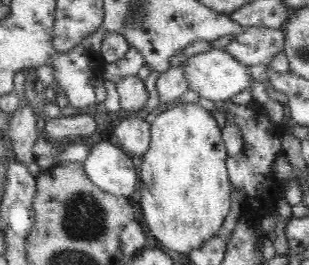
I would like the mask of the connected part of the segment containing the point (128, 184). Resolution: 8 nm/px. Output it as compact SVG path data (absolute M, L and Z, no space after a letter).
M100 141L84 161L85 173L104 192L127 198L134 195L138 175L130 154L110 141Z

